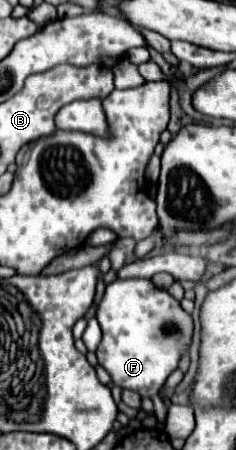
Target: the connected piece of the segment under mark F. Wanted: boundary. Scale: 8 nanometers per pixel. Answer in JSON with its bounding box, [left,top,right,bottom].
[96,279,194,399]

